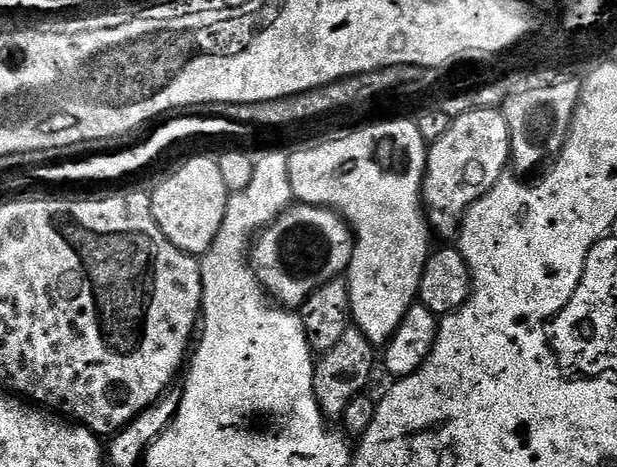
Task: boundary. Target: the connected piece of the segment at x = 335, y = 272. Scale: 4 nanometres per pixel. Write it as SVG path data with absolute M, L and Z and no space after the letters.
M292 204L254 239L249 251L249 261L263 289L272 299L277 300L278 305L299 308L314 290L321 288L326 282L336 281L346 271L351 265L354 251L355 235L339 213L325 206Z

